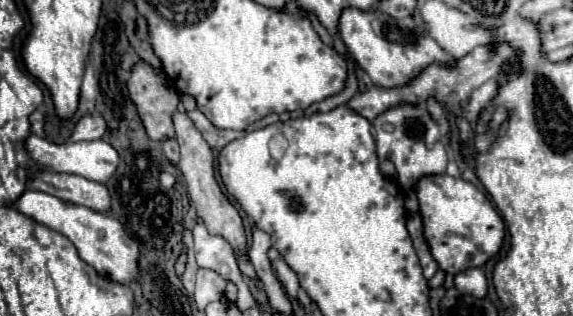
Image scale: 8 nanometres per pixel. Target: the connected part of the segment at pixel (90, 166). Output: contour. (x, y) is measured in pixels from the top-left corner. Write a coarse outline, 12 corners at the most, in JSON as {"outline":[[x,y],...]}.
{"outline":[[30,135],[38,165],[106,183],[120,165],[106,141],[52,143]]}

